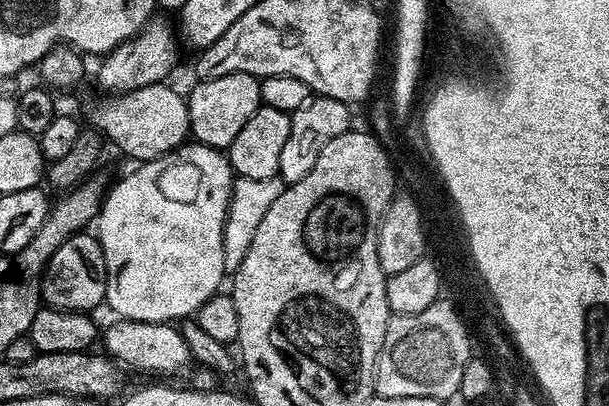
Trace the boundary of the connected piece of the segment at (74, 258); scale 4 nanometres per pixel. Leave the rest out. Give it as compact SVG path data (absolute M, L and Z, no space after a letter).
M79 233L64 241L52 253L41 281L45 306L87 313L93 312L93 307L101 308L106 302L106 262L97 238L90 233Z

